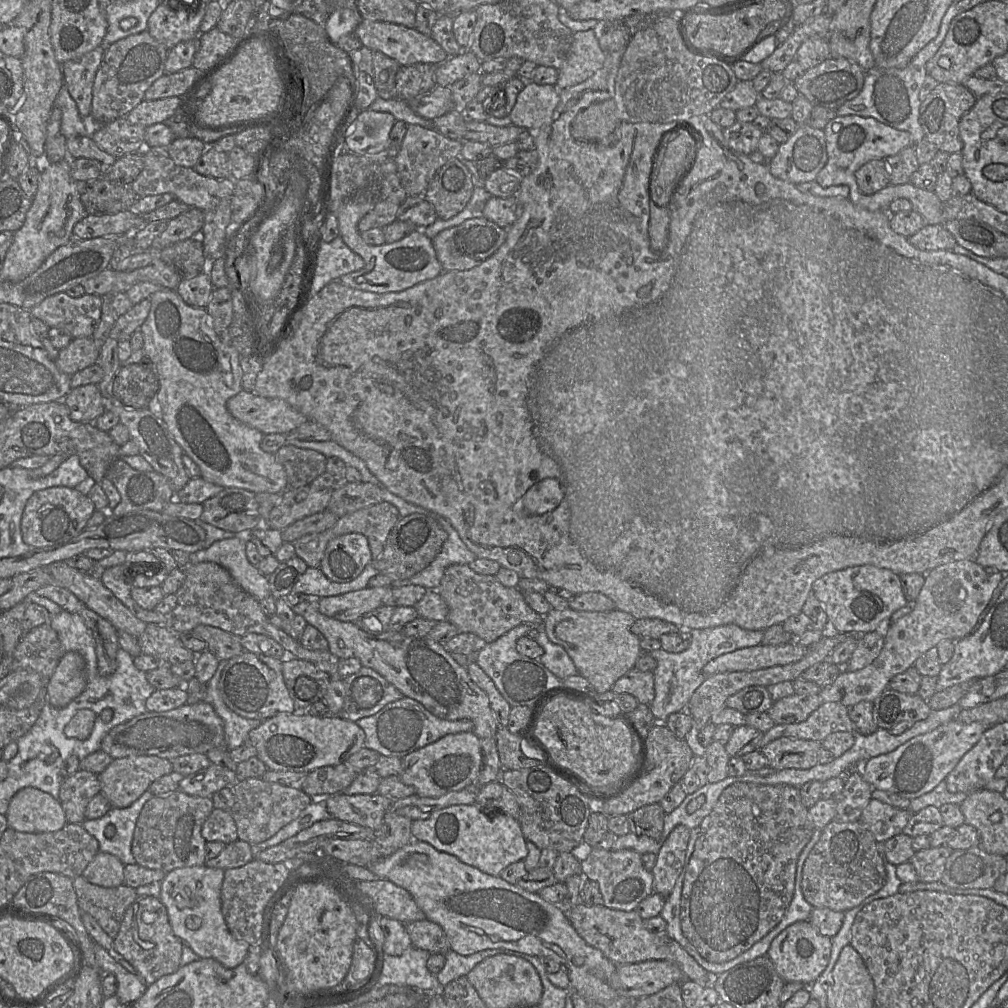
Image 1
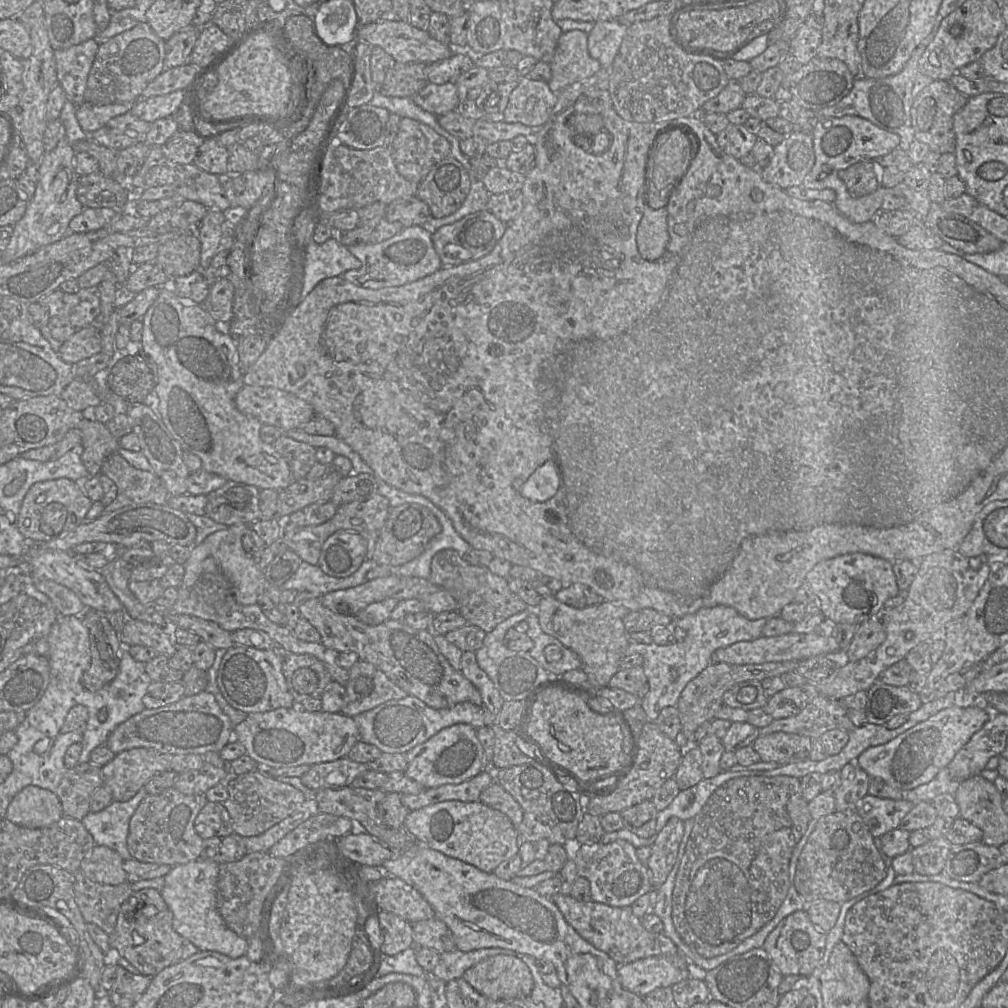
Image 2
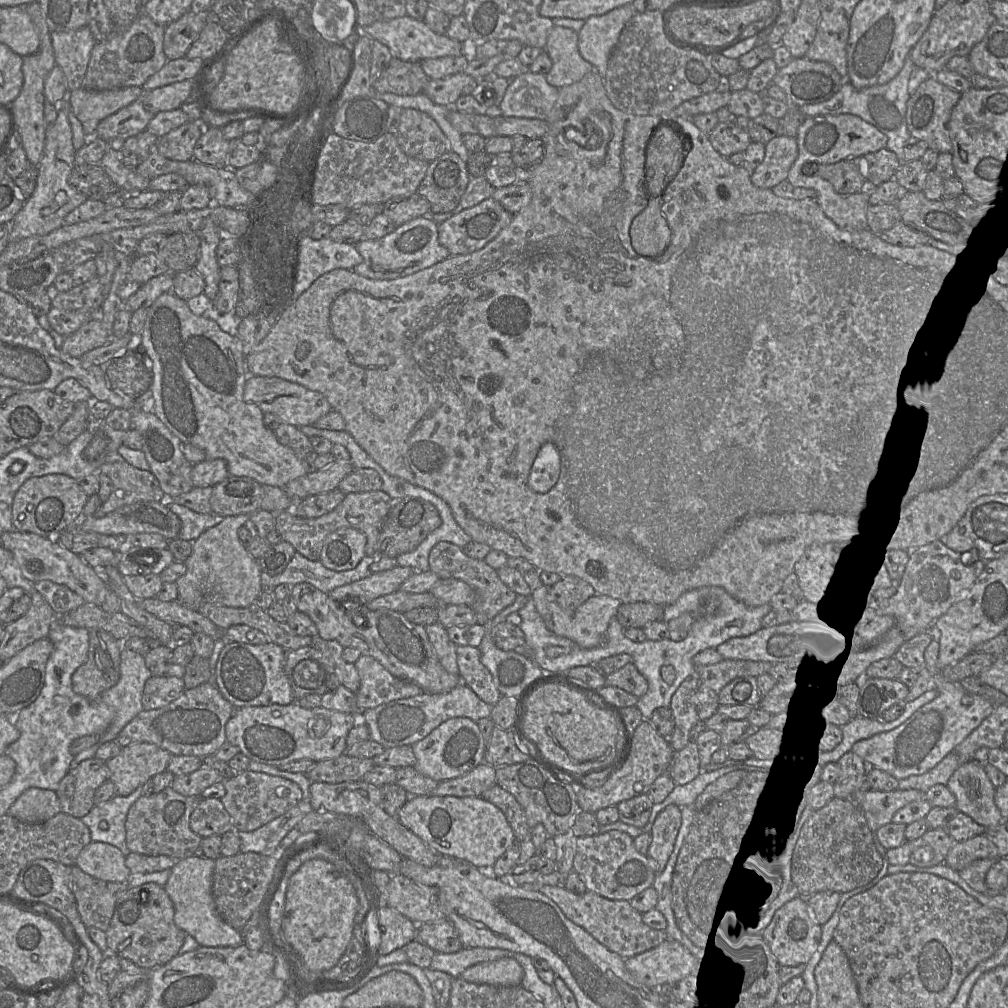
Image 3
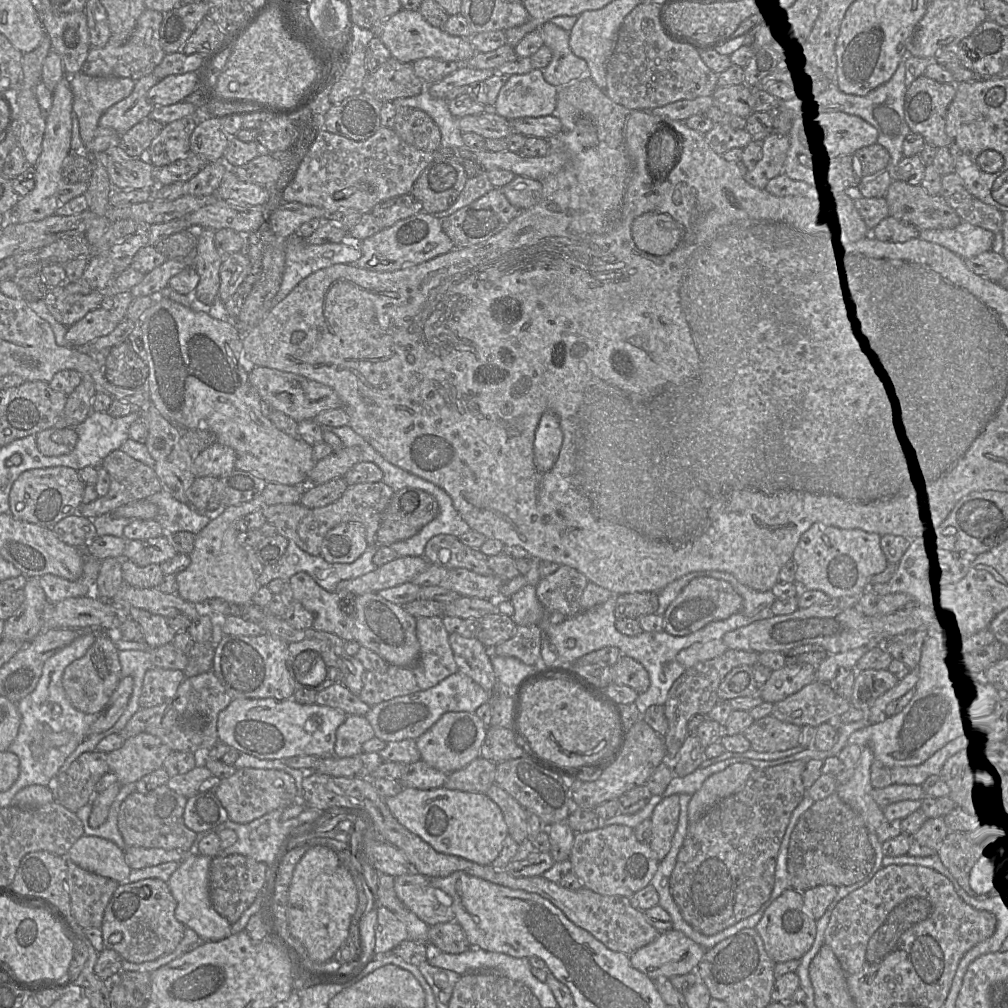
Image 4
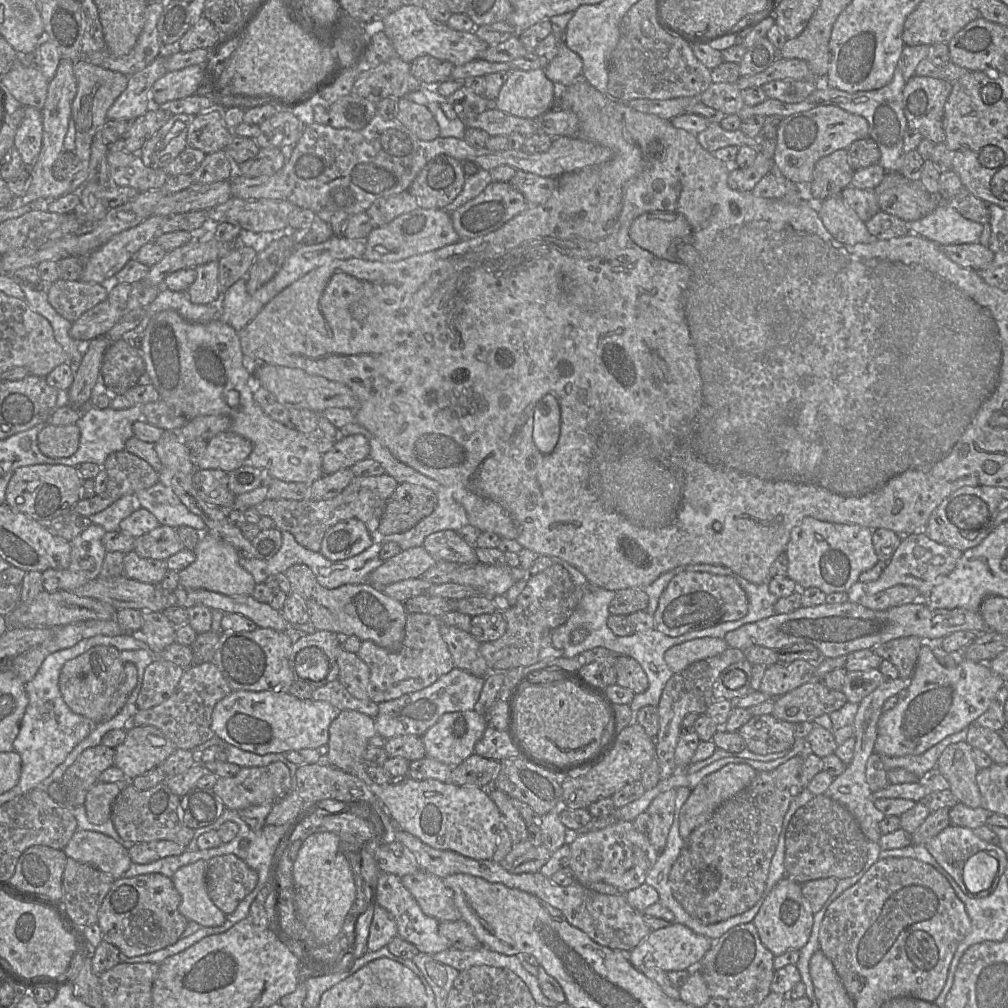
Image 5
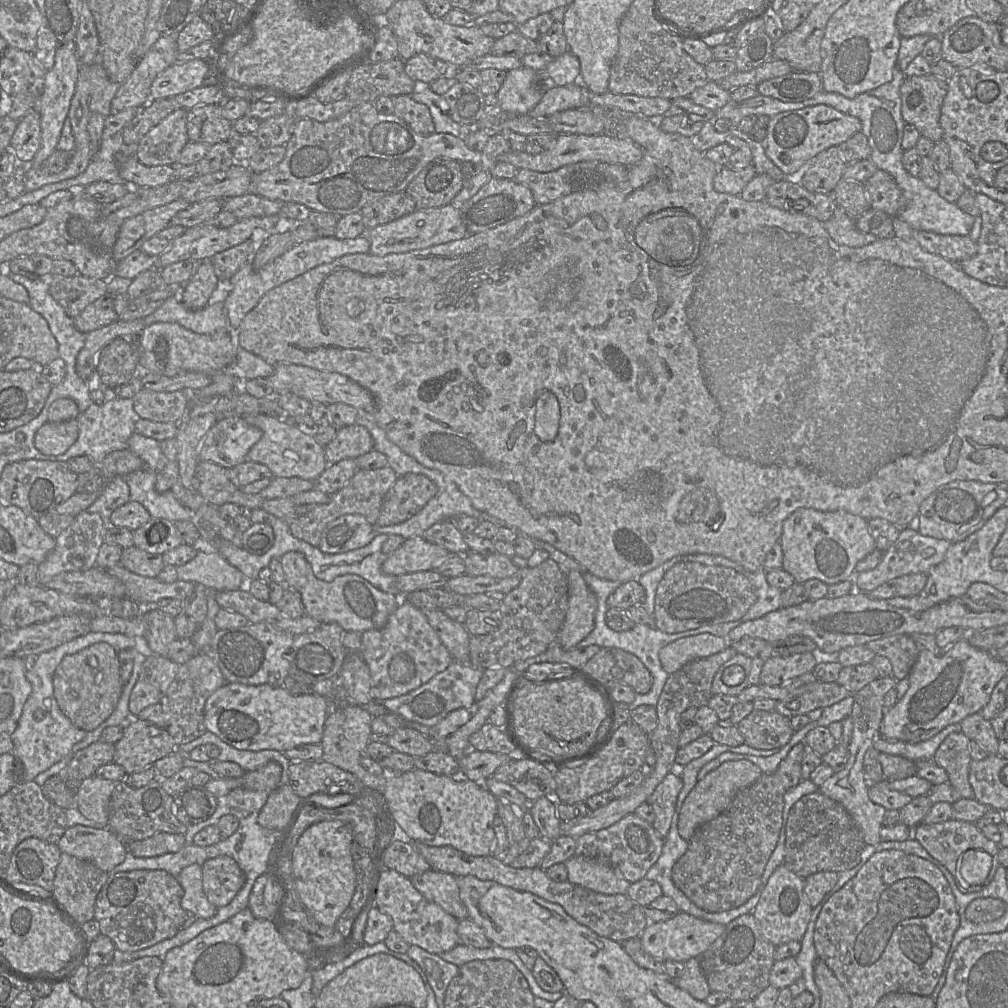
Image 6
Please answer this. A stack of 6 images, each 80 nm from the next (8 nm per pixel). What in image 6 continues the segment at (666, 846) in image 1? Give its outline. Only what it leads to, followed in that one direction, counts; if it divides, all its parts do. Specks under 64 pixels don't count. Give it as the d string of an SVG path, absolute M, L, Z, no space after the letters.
M674 770L664 777L647 799L654 811L652 826L662 839L669 832L681 788L682 779L680 773L678 770Z

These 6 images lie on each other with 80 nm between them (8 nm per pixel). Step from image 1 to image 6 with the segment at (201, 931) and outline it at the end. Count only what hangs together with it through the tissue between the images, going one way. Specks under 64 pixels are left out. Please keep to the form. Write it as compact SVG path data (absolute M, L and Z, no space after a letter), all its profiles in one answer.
M192 864L183 868L177 880L183 888L181 907L197 919L212 918L218 908L208 901L203 891L201 865Z

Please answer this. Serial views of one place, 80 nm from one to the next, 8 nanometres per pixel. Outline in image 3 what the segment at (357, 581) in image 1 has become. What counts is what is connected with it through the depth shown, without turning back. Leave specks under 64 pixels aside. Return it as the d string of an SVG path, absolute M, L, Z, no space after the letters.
M296 552L285 570L270 578L270 583L273 587L309 583L321 592L329 594L337 587L362 580L371 575L370 566L376 558L377 556L365 555L354 569L337 572L327 569L321 561L310 561Z

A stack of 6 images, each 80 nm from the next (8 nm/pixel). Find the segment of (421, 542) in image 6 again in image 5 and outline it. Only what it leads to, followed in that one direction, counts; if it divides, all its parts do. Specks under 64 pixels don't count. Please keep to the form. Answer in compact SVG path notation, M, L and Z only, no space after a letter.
M424 546L402 550L373 571L366 583L383 589L395 582L419 578L437 563Z

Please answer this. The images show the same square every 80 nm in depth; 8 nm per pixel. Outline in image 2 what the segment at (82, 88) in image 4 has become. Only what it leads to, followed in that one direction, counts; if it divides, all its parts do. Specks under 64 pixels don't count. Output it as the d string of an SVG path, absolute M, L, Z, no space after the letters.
M84 101L82 104L76 105L76 118L86 133L93 133L110 119L129 112L133 105L134 102L93 105Z

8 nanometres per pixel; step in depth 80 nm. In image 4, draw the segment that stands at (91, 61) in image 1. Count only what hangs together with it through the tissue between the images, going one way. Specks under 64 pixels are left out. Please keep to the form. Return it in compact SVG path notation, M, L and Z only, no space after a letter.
M38 6L38 12L44 30L50 37L52 50L62 59L65 75L73 76L81 72L91 49L86 13L84 11L71 13L52 12L44 10L41 6Z

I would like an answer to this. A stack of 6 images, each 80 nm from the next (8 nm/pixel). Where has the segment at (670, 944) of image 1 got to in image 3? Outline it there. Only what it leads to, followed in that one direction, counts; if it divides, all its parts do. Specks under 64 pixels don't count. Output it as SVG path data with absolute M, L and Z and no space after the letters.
M541 885L536 890L555 902L566 918L625 960L669 939L665 930L655 930L646 925L643 915L632 907L630 901L607 899L589 890L583 894L575 894L559 886Z

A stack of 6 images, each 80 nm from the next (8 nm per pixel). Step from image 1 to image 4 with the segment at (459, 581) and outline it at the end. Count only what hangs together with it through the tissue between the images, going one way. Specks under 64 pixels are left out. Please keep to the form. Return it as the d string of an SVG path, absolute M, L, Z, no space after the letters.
M440 534L431 538L425 546L424 557L430 565L441 566L449 570L467 569L484 576L495 575L487 564L486 555L479 549L466 546L458 537L453 535Z

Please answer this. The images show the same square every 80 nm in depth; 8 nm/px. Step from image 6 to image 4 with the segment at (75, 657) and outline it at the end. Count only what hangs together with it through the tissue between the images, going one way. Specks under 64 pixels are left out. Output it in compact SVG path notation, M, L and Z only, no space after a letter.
M98 633L96 641L85 655L65 668L62 685L68 700L75 709L85 714L99 714L108 704L121 678L119 650L115 645L114 637Z

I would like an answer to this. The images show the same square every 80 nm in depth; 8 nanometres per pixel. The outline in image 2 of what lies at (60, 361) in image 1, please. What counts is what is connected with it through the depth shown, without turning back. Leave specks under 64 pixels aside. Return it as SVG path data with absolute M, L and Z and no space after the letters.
M97 324L78 329L67 341L63 342L60 358L69 364L89 358L102 351L101 331Z

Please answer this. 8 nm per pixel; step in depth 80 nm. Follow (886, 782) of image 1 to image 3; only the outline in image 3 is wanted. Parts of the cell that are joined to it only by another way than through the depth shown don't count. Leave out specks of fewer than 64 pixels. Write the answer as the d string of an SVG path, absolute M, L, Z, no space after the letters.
M931 640L924 651L925 669L933 676L933 689L937 695L920 707L909 719L898 727L857 741L852 752L862 758L868 767L878 768L897 780L923 774L935 767L988 717L994 704L979 695L970 694L960 686L943 677L938 667L939 643Z

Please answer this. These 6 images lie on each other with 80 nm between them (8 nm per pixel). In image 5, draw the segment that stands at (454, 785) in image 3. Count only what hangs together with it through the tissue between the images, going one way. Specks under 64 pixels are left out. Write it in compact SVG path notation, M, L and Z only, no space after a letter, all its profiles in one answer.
M474 752L462 763L452 767L451 782L460 786L476 785L489 789L500 771L500 762Z

